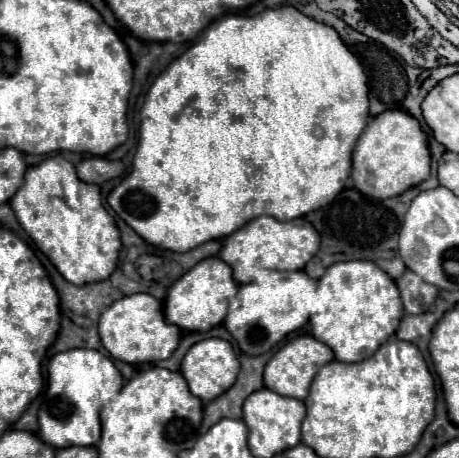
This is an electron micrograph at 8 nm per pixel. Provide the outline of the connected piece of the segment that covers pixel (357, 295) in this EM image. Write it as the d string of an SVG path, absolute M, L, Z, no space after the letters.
M346 261L346 263L334 263L334 267L328 267L322 279L314 280L316 282L316 293L312 297L312 307L310 307L311 334L326 343L338 361L344 363L356 363L362 359L368 359L374 355L374 351L388 341L390 335L396 333L398 323L404 315L402 301L398 287L394 279L390 279L376 263L372 261Z

